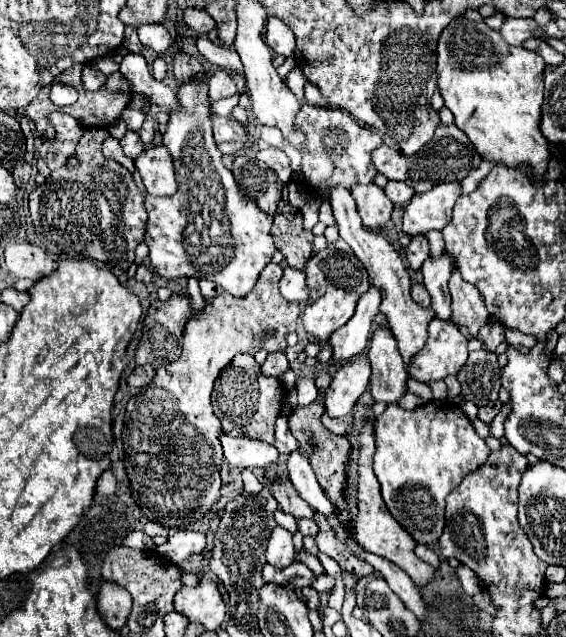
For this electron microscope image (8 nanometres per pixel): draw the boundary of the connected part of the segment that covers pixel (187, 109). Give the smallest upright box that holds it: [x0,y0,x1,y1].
[145,75,275,297]

